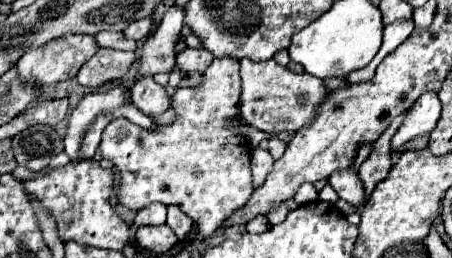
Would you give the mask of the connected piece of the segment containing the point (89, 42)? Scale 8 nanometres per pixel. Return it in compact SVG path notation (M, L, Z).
M64 34L52 42L48 42L46 46L40 46L36 50L28 50L28 54L24 54L20 60L18 60L18 74L22 78L30 78L34 76L38 80L38 84L46 86L46 84L58 84L58 82L64 82L64 80L70 80L78 74L80 66L90 58L94 56L98 50L98 44L96 44L96 38L94 36L88 36L88 34Z

